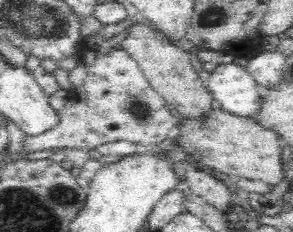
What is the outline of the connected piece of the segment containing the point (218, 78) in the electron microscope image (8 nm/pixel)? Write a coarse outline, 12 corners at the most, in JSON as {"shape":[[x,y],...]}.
{"shape":[[233,62],[217,64],[205,83],[215,105],[251,117],[259,84]]}

